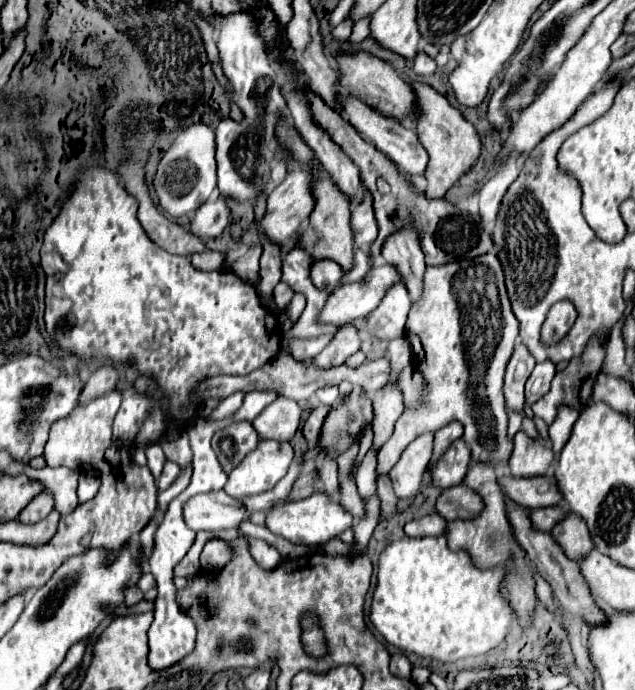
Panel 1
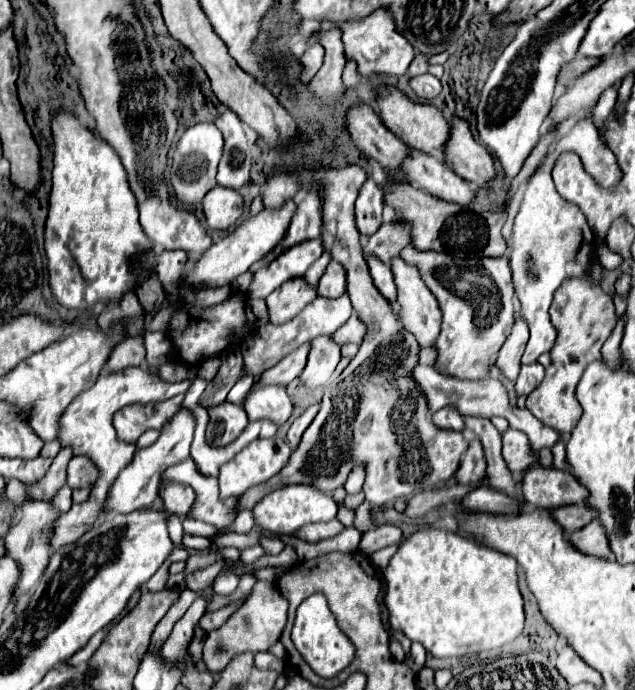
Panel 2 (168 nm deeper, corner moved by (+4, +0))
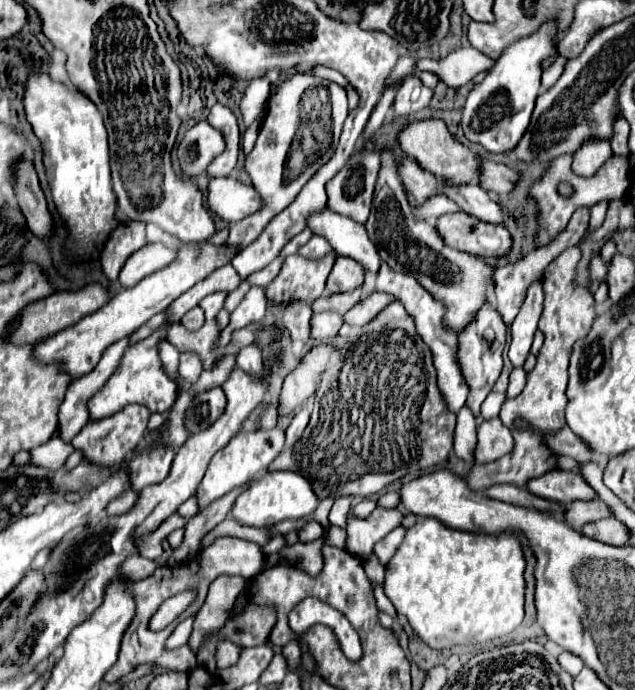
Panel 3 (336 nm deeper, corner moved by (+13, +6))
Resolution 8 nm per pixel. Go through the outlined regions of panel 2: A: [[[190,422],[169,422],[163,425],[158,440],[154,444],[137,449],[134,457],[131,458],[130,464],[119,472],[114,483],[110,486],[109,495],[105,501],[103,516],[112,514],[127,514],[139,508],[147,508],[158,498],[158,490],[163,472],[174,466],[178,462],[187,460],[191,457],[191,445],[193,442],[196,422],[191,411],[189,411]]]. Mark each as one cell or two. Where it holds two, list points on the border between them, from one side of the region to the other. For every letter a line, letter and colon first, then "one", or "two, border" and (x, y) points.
A: one

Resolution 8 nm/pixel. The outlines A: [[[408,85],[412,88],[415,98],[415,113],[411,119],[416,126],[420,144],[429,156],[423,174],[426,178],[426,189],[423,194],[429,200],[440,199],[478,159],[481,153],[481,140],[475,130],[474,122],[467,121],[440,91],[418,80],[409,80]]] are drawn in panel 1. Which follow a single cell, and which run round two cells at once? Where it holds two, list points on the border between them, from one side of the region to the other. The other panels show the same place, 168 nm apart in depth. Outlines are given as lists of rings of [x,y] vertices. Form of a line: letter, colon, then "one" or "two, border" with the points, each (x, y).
A: one

